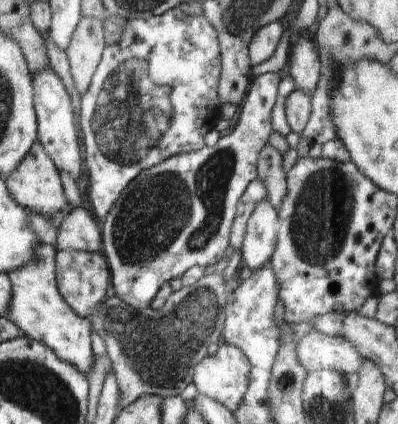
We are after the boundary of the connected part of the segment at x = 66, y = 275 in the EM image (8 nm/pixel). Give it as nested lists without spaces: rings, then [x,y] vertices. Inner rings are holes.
[[[76,250],[57,251],[55,257],[56,283],[60,295],[70,305],[78,317],[88,318],[94,309],[106,298],[110,285],[110,269],[101,253],[90,253]]]

